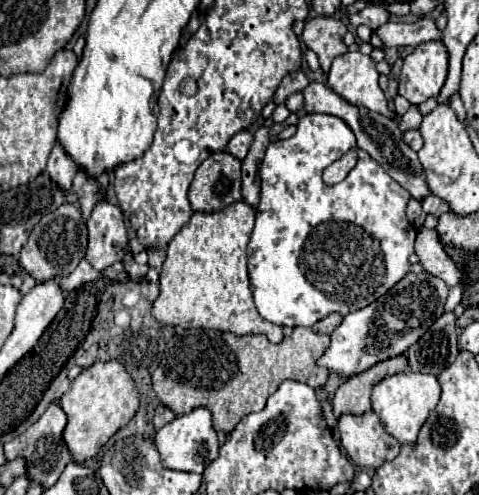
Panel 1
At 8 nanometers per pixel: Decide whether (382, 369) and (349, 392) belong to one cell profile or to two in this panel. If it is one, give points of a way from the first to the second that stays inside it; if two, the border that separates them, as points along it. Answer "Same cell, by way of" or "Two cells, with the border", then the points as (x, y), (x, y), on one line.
Same cell, by way of (366, 380)

